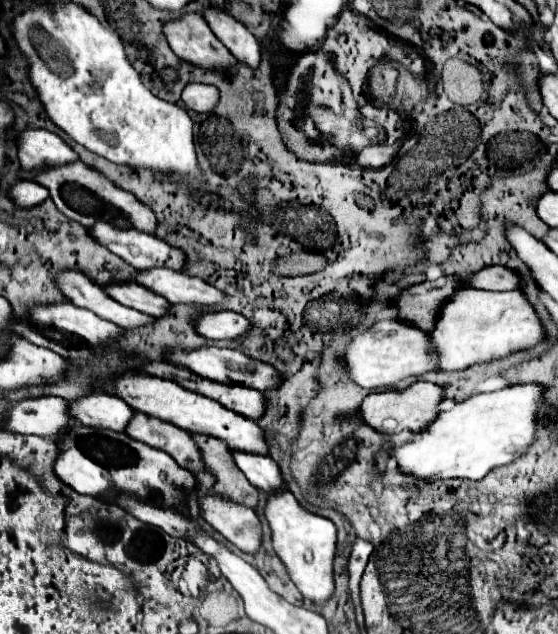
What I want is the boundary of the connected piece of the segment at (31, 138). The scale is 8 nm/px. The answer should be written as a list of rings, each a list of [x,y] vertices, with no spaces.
[[[26,128],[18,134],[18,160],[24,170],[42,172],[54,164],[68,164],[78,160],[76,152],[62,142],[62,138],[48,130]]]

